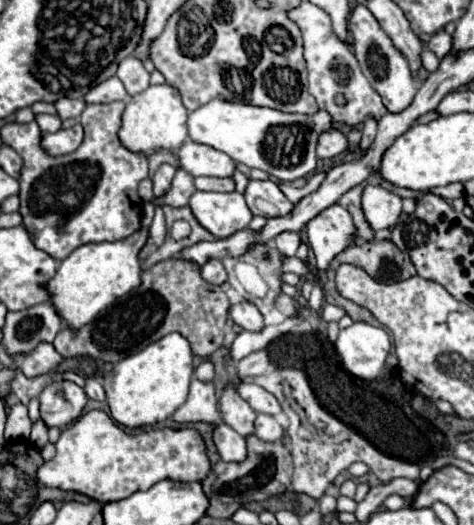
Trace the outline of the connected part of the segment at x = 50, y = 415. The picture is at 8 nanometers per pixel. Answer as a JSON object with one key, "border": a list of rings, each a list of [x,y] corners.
{"border":[[[56,380],[42,390],[38,400],[40,400],[42,422],[48,428],[52,428],[52,426],[64,428],[82,414],[88,398],[86,398],[84,390],[80,386],[76,386],[74,382]]]}

